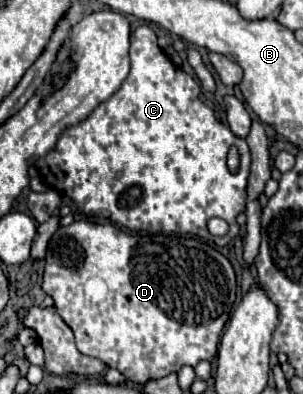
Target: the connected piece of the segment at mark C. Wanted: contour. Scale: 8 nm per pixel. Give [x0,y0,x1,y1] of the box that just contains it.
[35,26,251,246]

